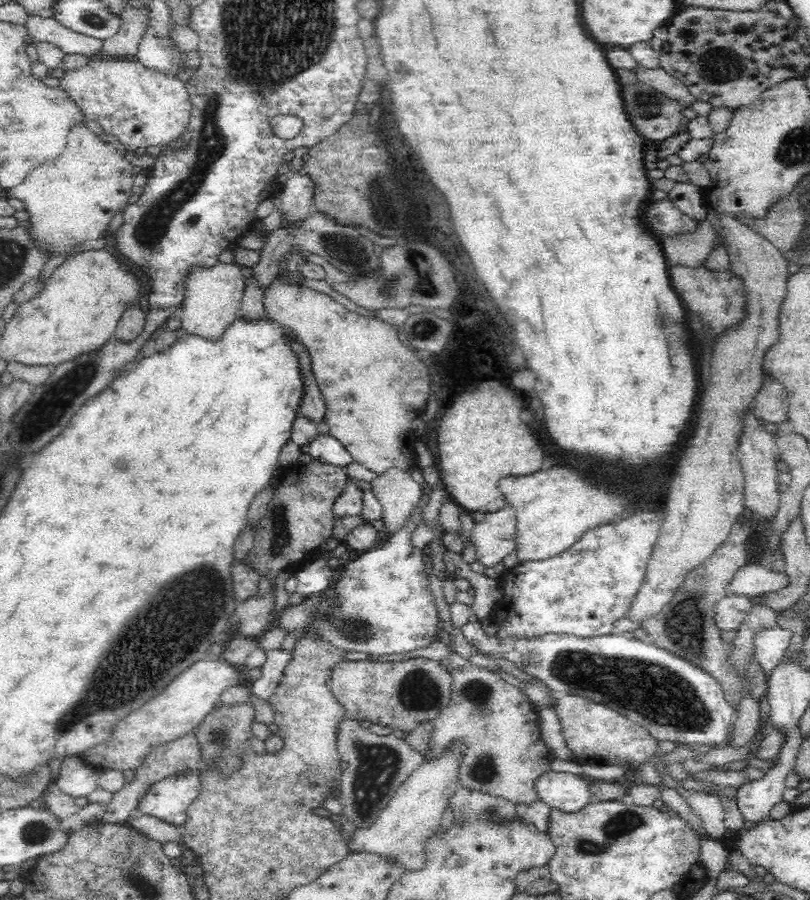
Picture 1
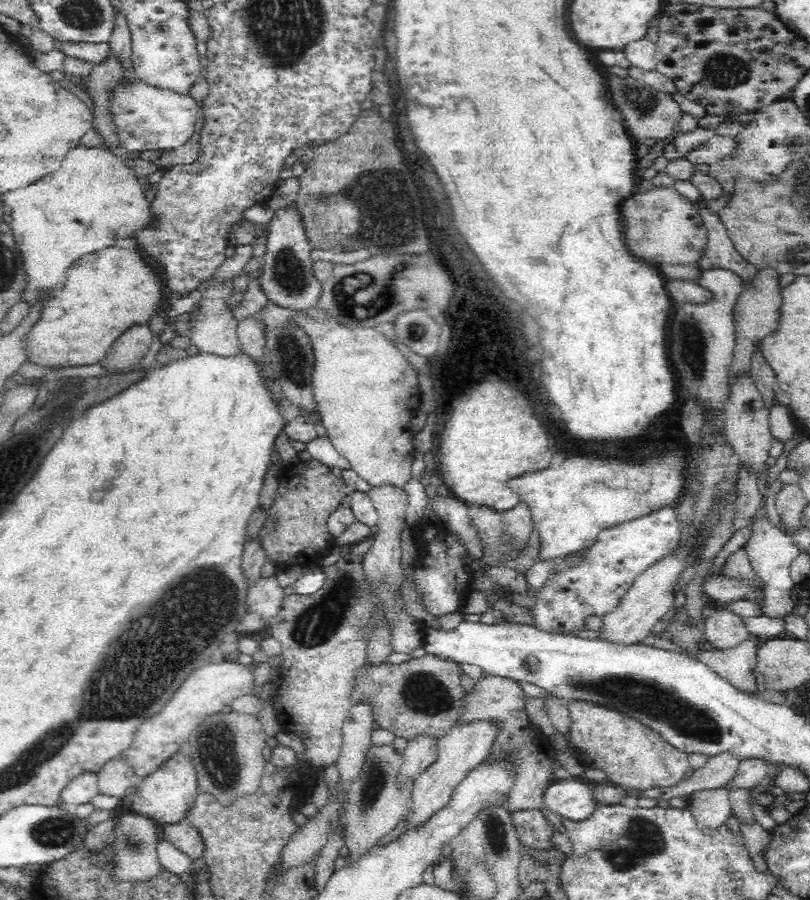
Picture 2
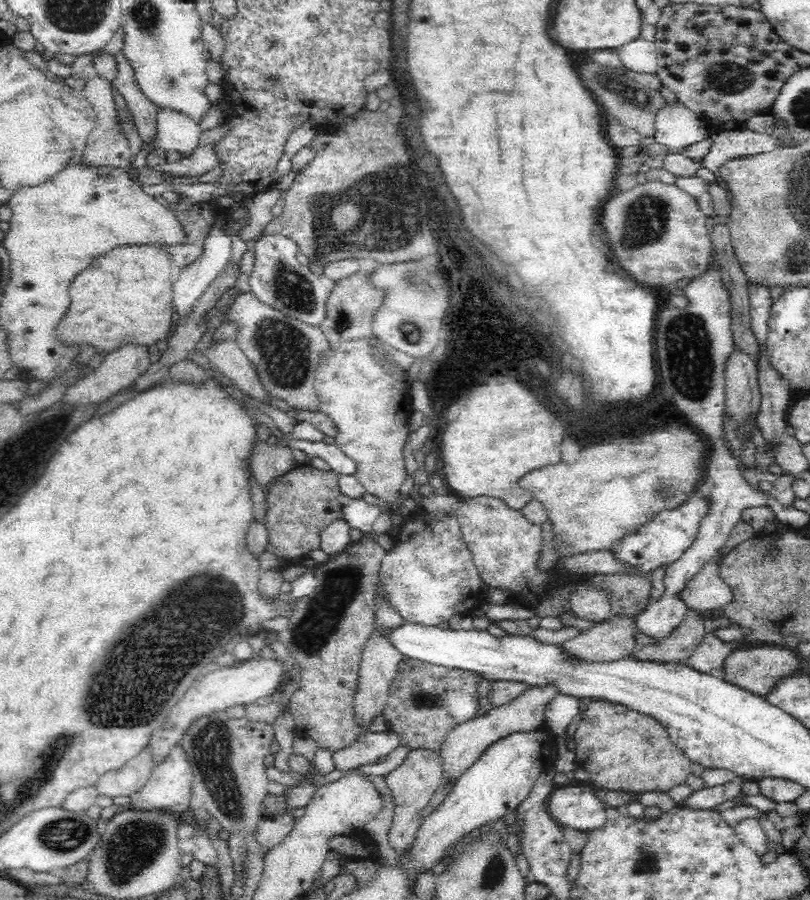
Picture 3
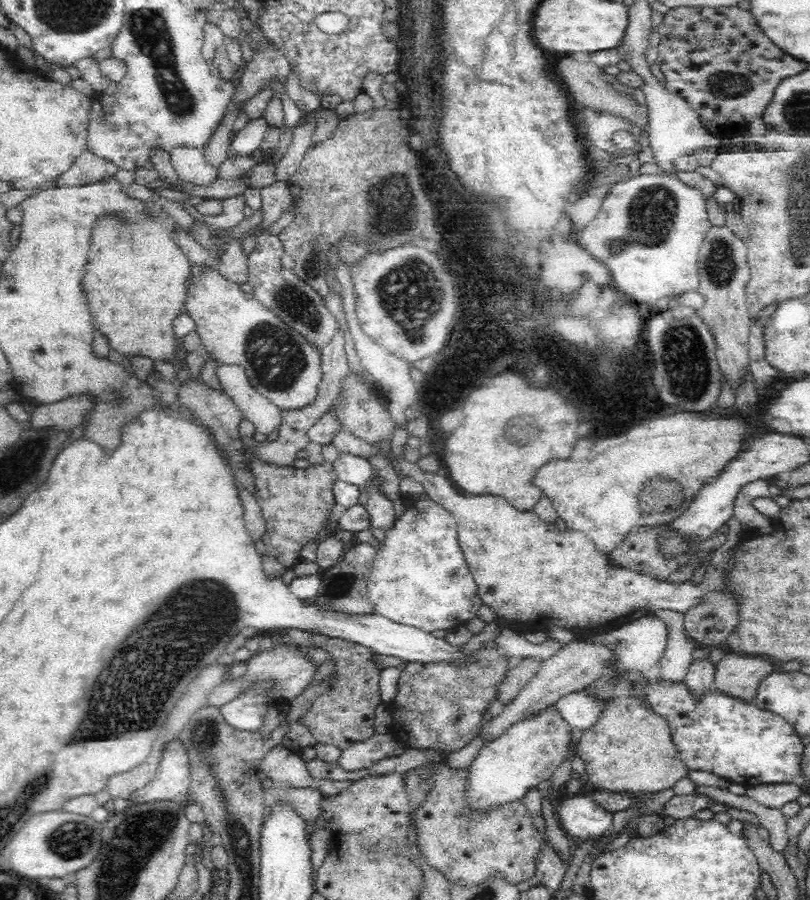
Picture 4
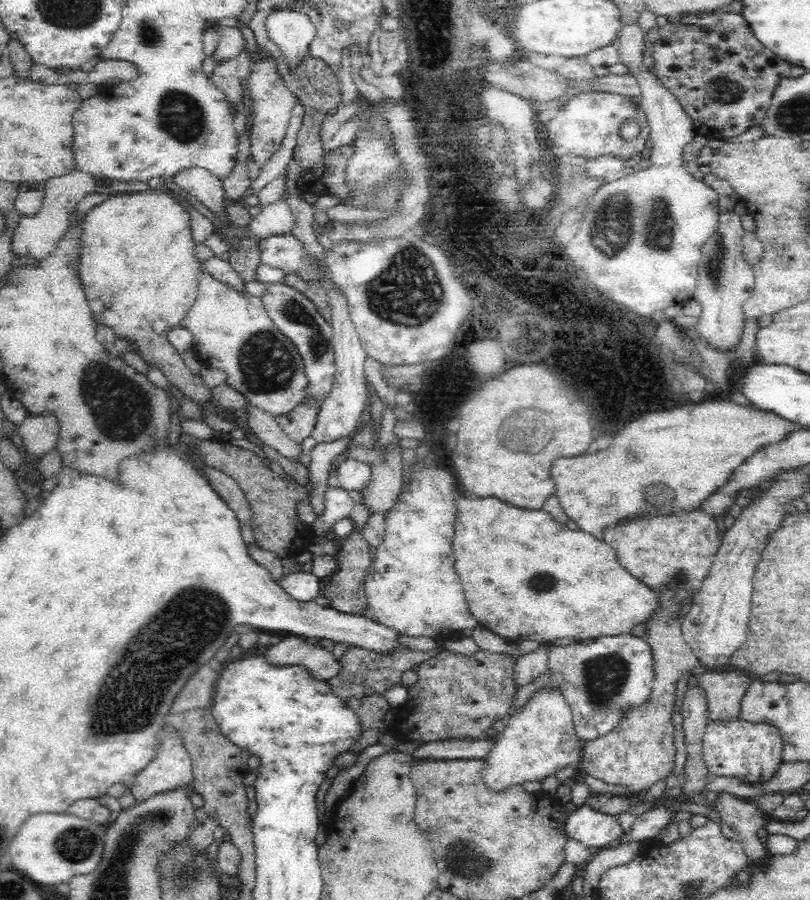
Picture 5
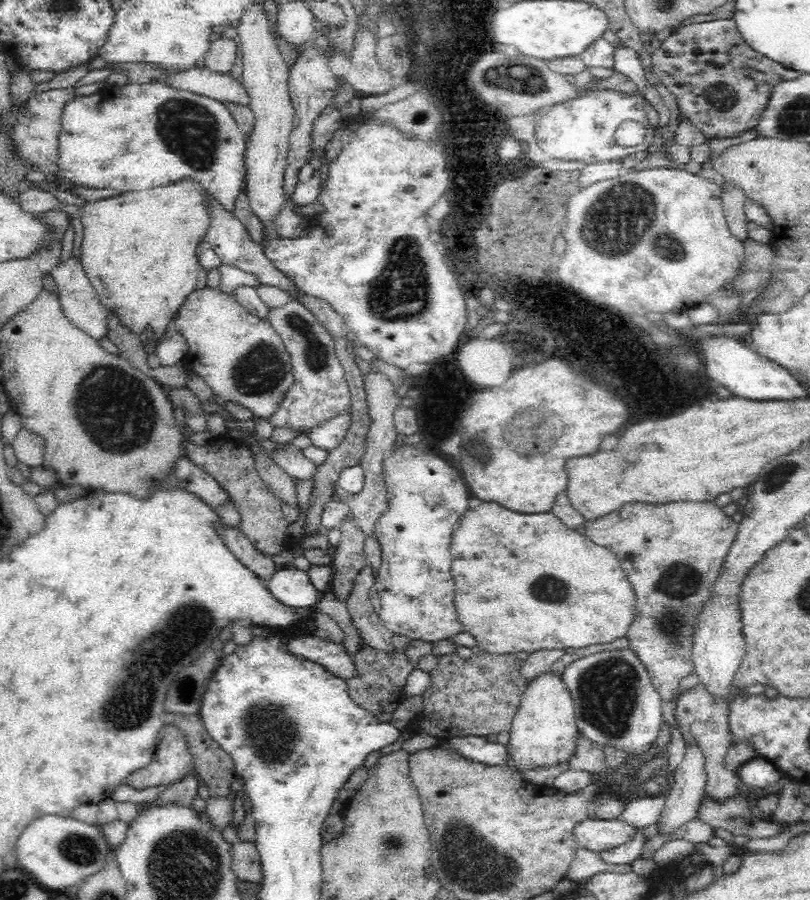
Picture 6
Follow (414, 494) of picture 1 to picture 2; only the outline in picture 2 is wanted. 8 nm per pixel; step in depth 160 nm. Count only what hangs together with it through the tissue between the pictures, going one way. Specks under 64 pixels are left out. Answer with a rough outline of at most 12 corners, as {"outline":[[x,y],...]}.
{"outline":[[392,483],[371,486],[378,532],[363,556],[369,584],[400,589],[408,494]]}

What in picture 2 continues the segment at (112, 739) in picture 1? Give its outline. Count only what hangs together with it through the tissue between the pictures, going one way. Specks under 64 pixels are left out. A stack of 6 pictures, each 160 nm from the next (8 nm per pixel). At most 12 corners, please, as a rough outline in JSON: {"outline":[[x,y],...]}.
{"outline":[[208,662],[144,720],[123,760],[158,770],[207,717],[251,694],[253,666]]}

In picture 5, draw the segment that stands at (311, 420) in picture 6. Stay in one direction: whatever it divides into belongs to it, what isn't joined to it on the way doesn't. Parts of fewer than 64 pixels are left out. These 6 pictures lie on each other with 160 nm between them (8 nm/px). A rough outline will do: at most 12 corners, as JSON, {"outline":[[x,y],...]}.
{"outline":[[284,280],[261,299],[294,342],[306,398],[324,400],[335,371],[331,323]]}

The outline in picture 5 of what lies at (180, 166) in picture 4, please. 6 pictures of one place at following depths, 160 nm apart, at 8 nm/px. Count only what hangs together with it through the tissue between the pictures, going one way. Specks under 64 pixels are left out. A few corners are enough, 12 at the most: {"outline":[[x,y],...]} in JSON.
{"outline":[[206,168],[179,170],[173,181],[224,218],[223,184]]}

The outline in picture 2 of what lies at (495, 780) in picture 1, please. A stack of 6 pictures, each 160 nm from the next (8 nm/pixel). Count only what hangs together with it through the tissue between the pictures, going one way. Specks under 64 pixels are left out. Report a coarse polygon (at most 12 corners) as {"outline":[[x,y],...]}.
{"outline":[[487,675],[461,692],[459,726],[497,726],[481,764],[507,762],[503,807],[542,810],[557,768],[520,685]]}

